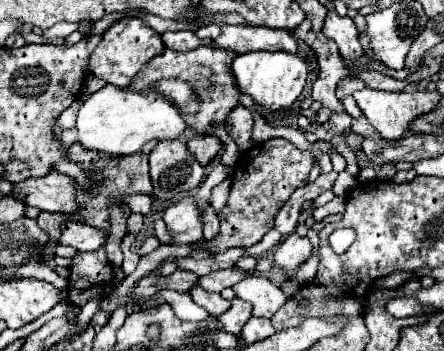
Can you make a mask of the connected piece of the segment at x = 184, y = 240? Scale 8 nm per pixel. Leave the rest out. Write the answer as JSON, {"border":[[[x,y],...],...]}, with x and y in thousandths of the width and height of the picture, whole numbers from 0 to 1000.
{"border":[[[412,564],[367,610],[376,655],[385,661],[385,695],[435,695],[457,678],[457,632],[439,587],[439,564]]]}

